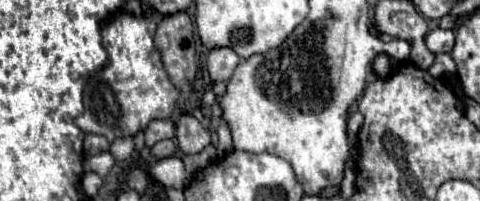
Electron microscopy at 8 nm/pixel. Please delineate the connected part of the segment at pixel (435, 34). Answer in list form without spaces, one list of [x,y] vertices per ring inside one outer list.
[[[433,29],[425,35],[425,45],[431,53],[449,53],[455,45],[455,33],[451,29]]]

